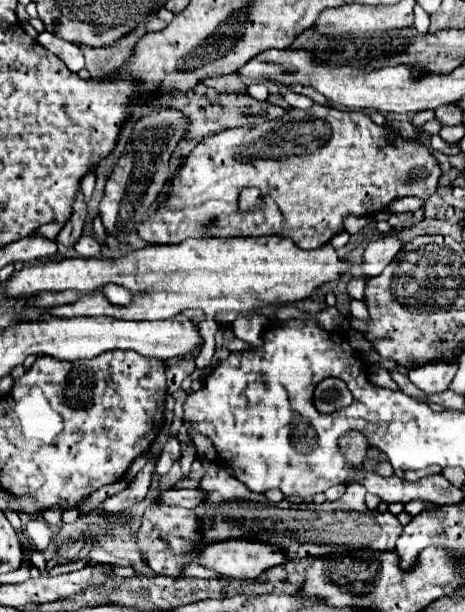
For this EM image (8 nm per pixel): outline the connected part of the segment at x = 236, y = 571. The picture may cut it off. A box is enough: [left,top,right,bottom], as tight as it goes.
[199,539,283,579]

